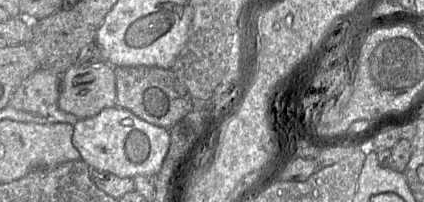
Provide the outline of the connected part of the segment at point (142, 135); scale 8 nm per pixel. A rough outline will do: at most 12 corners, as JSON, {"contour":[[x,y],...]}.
{"contour":[[117,106],[78,119],[91,169],[155,175],[169,129]]}

